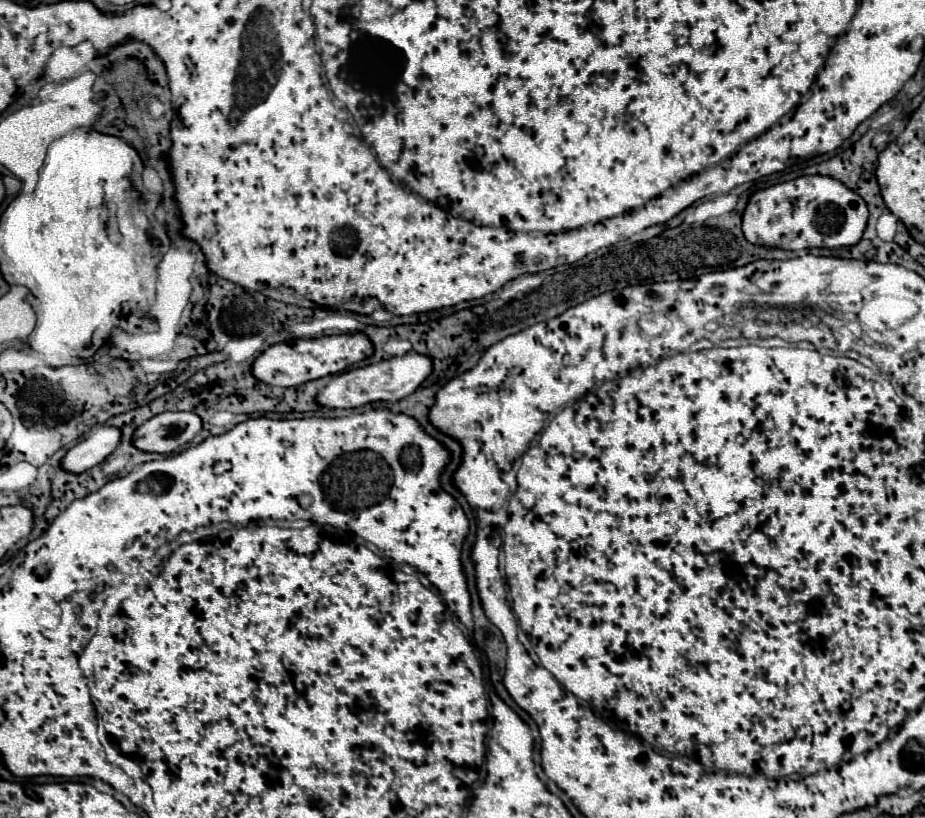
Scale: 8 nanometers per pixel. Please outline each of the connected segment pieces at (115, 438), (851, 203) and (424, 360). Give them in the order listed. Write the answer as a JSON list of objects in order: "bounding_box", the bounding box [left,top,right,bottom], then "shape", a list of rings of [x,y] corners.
[{"bounding_box":[61,427,119,473],"shape":[[[97,427],[77,445],[73,445],[61,459],[61,467],[69,473],[83,473],[99,465],[107,455],[119,445],[119,429],[115,427]]]},{"bounding_box":[741,175,867,251],"shape":[[[805,175],[771,185],[749,197],[741,229],[749,243],[799,251],[809,247],[837,249],[859,243],[867,225],[867,205],[841,181],[825,175]]]},{"bounding_box":[315,351,431,409],"shape":[[[409,351],[401,357],[391,357],[381,363],[349,369],[345,373],[335,375],[333,381],[317,393],[315,401],[327,409],[353,409],[375,401],[399,401],[411,395],[429,373],[431,373],[431,359],[415,351]]]}]

